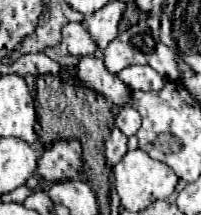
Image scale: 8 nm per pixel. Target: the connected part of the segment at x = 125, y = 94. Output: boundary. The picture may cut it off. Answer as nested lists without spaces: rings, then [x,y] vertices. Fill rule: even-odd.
[[[96,54],[84,56],[80,60],[78,78],[88,88],[100,92],[104,98],[108,98],[116,106],[124,106],[132,96],[130,88],[116,74],[110,74],[106,70],[106,66],[104,66],[104,60],[100,56],[96,56]]]

